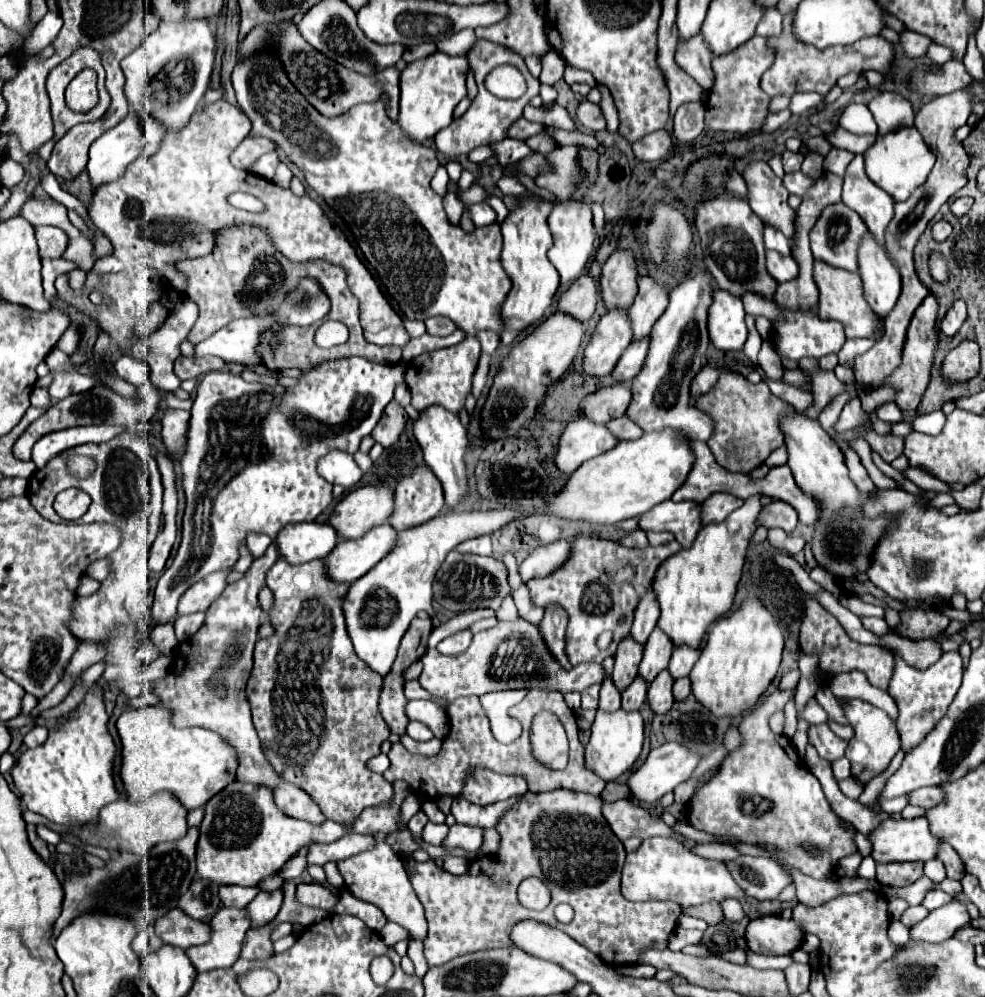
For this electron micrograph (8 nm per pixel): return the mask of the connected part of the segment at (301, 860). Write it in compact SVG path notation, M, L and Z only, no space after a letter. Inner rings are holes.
M309 844L299 848L299 852L287 862L279 872L279 876L284 880L293 880L299 878L307 866L307 852L309 852Z

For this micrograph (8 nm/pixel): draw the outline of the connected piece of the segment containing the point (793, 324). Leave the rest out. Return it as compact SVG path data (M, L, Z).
M779 306L783 310L783 316L785 320L781 324L773 324L773 344L777 346L777 352L781 356L787 356L791 360L801 360L805 356L813 356L813 358L821 358L821 356L827 356L831 352L839 352L845 344L845 332L841 328L841 324L833 322L833 320L827 320L823 322L815 310L811 312L791 312L783 306Z

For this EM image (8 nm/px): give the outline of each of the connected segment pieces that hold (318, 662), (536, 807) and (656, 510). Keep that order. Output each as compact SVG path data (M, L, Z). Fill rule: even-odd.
M277 560L265 574L265 582L269 586L269 590L273 592L273 608L269 610L269 622L271 626L275 628L275 634L273 638L259 638L257 640L257 646L255 646L255 666L253 666L253 672L251 672L251 678L247 682L247 698L249 698L249 704L251 704L251 712L253 712L253 724L255 724L255 730L259 734L259 740L263 746L277 746L277 734L279 730L295 730L297 734L301 734L299 738L299 764L295 766L285 766L285 776L287 776L287 782L303 788L305 792L309 792L309 796L313 796L313 800L319 804L321 812L341 824L341 826L353 826L353 822L357 820L357 816L369 808L369 806L375 806L375 804L381 804L385 800L389 800L393 796L393 788L391 784L383 778L383 774L377 774L377 772L371 772L365 764L369 758L377 756L379 754L379 746L389 738L389 728L385 724L385 720L381 720L381 714L377 712L377 700L379 700L379 694L381 694L381 674L373 672L355 652L353 652L353 644L349 640L349 634L347 634L347 628L345 628L345 616L341 612L341 600L347 592L347 584L333 584L327 576L325 576L325 564L323 560L313 560L309 564L301 564L299 568L291 568L291 564L285 564L285 560Z
M527 792L509 810L505 810L505 814L495 824L495 830L501 836L499 852L495 856L479 856L479 860L469 860L469 868L465 874L449 874L443 868L435 866L433 860L415 862L407 858L405 870L411 878L411 884L421 904L425 906L425 916L429 922L429 932L423 940L425 958L429 966L441 966L449 958L475 950L513 946L509 932L519 920L543 922L569 934L573 940L589 948L593 954L601 956L605 964L637 964L639 954L645 948L667 948L669 936L677 926L681 906L675 902L629 902L623 898L621 868L625 864L625 848L601 816L601 806L603 802L599 796L589 796L585 792ZM531 876L543 880L551 890L551 904L543 912L527 910L517 902L517 886ZM559 902L567 902L573 906L575 920L571 924L559 924L555 920L553 908Z
M667 500L667 502L661 502L657 506L653 506L649 512L645 512L641 518L639 518L639 528L643 532L673 532L677 542L683 546L683 548L691 548L697 532L699 532L699 512L701 512L701 506L695 504L695 502L679 502L675 504L673 500Z

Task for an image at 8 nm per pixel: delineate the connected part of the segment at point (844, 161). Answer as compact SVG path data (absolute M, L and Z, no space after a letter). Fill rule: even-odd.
M831 148L831 152L825 156L823 160L823 168L827 172L833 172L833 174L839 174L843 176L847 164L853 160L853 154L847 152L847 150L839 150L839 148Z

